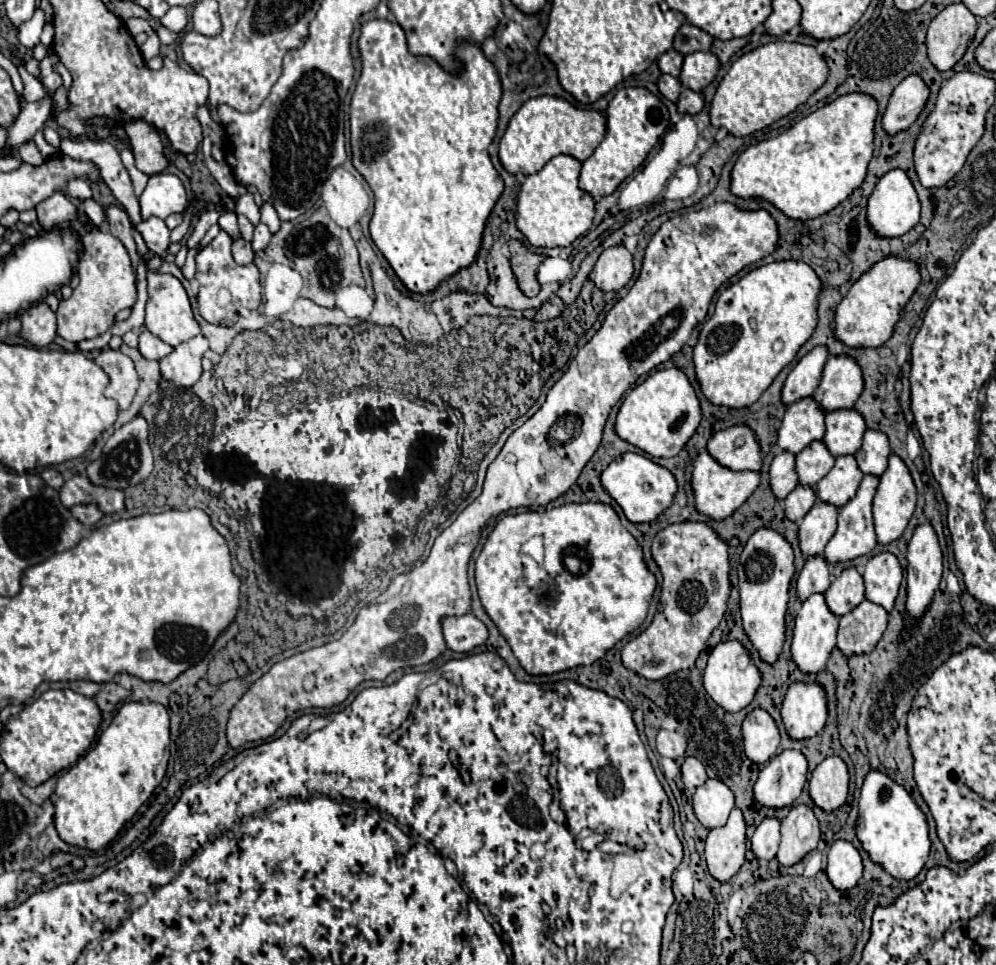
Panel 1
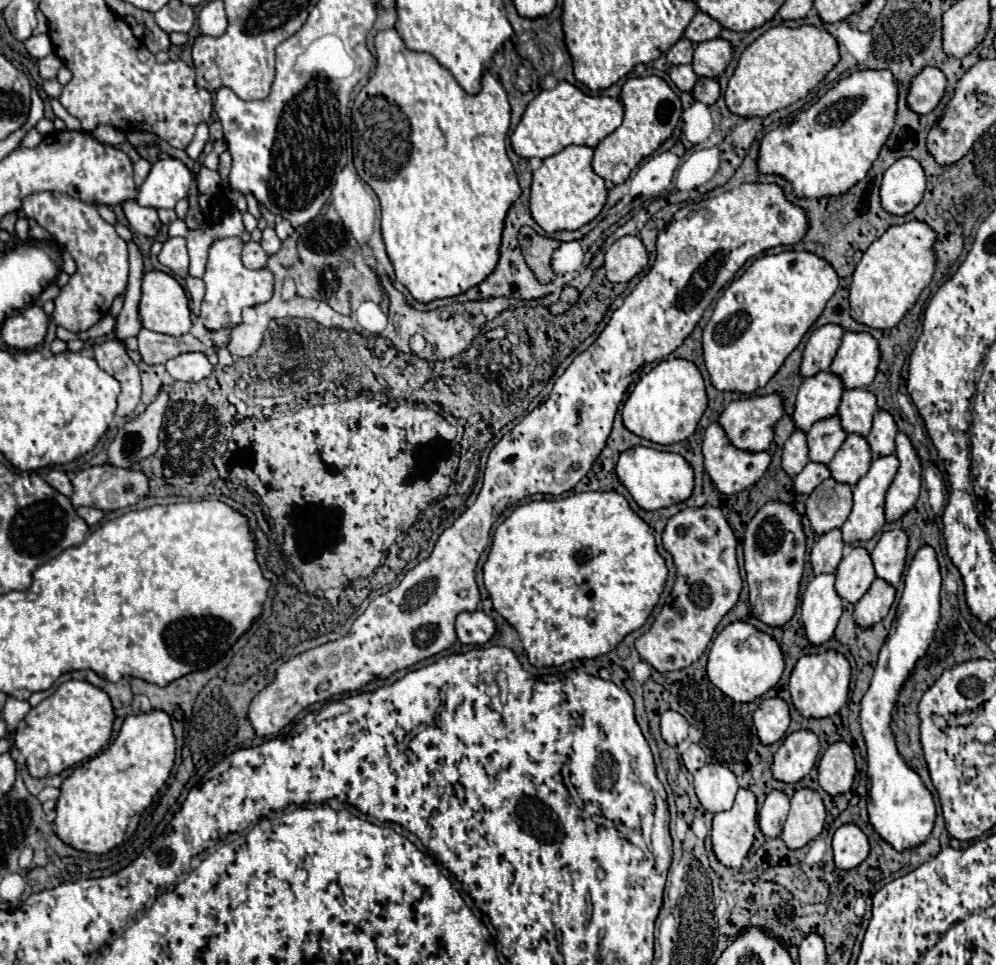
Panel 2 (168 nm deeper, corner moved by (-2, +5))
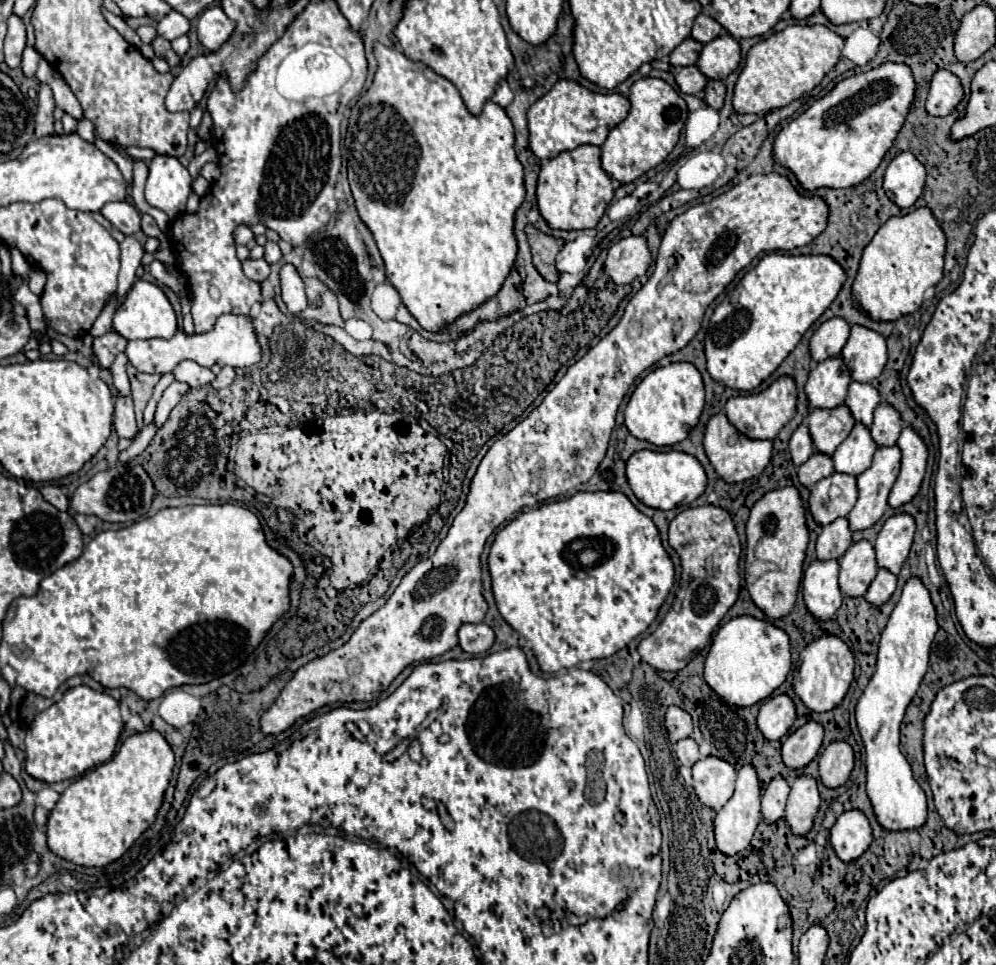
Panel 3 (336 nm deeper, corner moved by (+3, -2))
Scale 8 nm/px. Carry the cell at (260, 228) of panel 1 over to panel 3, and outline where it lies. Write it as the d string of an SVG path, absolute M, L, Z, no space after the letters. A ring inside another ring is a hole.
M267 241L267 243L265 243L265 261L267 261L267 263L277 263L279 259L281 259L281 249L279 249L279 245L273 243L273 241Z

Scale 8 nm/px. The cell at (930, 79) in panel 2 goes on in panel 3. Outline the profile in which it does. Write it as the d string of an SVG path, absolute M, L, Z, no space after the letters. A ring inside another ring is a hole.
M939 69L929 83L929 95L925 101L925 109L931 115L945 117L955 105L963 99L963 89L959 79L949 69Z

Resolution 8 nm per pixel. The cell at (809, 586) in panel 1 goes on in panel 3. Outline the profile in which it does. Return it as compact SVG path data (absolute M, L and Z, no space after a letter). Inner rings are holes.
M837 519L831 525L825 525L821 535L817 537L815 553L819 561L831 561L843 557L843 553L851 545L851 529L847 519Z

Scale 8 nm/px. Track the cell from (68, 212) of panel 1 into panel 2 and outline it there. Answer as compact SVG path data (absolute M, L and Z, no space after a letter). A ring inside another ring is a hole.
M40 192L40 194L30 194L22 200L22 206L16 210L18 218L32 218L36 220L42 228L46 228L58 244L62 244L70 256L76 262L76 272L70 276L68 284L60 288L60 294L54 298L54 314L52 320L56 326L64 326L66 330L80 334L86 332L90 326L94 326L104 314L108 314L112 300L118 294L126 292L126 282L128 282L128 248L126 242L116 234L116 228L108 222L102 220L98 214L96 206L90 206L86 202L80 202L68 194L56 194L56 192Z

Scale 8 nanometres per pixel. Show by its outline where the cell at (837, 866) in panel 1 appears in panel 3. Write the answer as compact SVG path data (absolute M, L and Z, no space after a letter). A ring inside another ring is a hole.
M861 811L843 813L831 827L829 841L843 863L857 861L873 841L867 817Z

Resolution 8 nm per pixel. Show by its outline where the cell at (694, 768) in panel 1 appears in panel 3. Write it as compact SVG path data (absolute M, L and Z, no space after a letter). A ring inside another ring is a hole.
M689 737L677 741L677 743L673 745L673 749L675 749L675 753L677 753L679 763L685 765L685 767L695 765L695 761L699 761L699 757L701 757L701 753L699 753L699 749L697 749L697 743L695 743L693 739L689 739Z

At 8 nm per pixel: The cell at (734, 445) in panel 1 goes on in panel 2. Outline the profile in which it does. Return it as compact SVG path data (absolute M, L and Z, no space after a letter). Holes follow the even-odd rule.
M778 392L766 396L754 396L754 398L740 398L740 400L732 400L728 408L722 412L720 426L726 430L730 442L736 448L748 452L762 452L768 450L774 438L774 424L782 418L782 414L784 414L784 406L782 406L782 396Z

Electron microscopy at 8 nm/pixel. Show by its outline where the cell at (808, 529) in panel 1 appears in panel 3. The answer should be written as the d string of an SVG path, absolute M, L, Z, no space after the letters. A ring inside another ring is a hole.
M833 473L819 481L809 495L809 511L817 525L825 527L839 517L847 517L857 501L855 477Z

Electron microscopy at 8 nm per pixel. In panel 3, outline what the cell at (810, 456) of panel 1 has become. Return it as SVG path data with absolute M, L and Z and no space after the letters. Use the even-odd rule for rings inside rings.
M845 405L835 409L815 409L807 417L807 427L811 433L813 449L817 453L833 455L835 449L847 439L855 421Z

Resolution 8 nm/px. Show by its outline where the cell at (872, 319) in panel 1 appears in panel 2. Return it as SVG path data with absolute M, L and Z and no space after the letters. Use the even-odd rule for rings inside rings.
M920 220L890 226L878 240L874 240L854 270L854 280L850 286L852 318L872 328L894 328L916 304L920 292L934 276L934 242L936 232Z

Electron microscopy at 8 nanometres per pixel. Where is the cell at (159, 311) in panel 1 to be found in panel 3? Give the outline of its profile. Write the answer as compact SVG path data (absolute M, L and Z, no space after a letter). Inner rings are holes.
M139 279L131 287L123 303L117 307L115 317L113 317L113 331L123 335L125 339L153 339L153 337L167 339L177 333L177 315L159 285Z

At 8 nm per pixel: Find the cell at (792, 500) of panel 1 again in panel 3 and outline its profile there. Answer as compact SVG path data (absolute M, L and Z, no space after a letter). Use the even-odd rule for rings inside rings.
M813 453L807 463L803 463L797 469L799 475L799 483L803 487L813 487L817 481L821 481L823 477L829 477L833 473L833 461L829 455L821 455L821 453Z

